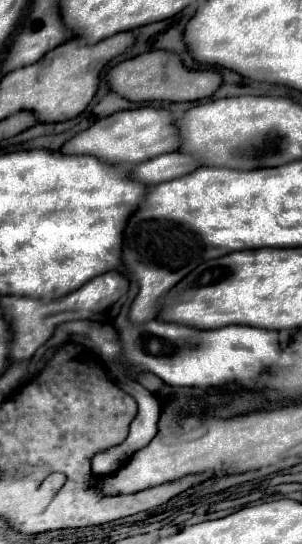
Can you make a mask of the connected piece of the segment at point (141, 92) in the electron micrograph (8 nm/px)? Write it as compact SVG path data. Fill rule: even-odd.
M149 51L133 59L119 61L107 73L109 89L133 103L145 101L197 101L211 97L221 85L221 77L215 71L191 71L181 65L181 61L169 51Z

